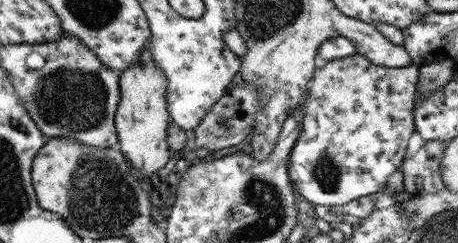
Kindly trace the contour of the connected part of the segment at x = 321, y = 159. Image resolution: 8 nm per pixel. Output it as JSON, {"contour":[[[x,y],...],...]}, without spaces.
{"contour":[[[354,53],[344,58],[329,59],[324,67],[315,69],[301,107],[303,110],[303,133],[300,134],[299,141],[296,142],[295,149],[291,152],[292,183],[296,186],[297,193],[302,195],[304,202],[311,203],[315,207],[328,206],[333,209],[385,189],[388,177],[403,165],[410,140],[415,134],[414,106],[419,82],[419,67],[413,63],[402,68],[386,68],[373,63],[364,54]]]}

